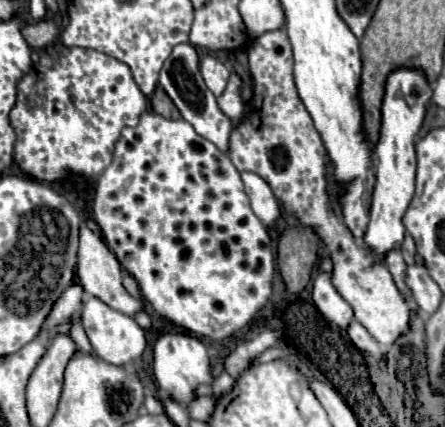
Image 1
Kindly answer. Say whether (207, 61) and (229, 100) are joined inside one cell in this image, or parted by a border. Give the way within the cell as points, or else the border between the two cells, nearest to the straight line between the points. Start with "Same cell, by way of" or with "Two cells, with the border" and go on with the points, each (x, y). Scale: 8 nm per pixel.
Two cells, with the border (217, 98), (220, 95), (222, 95), (222, 93), (226, 90), (232, 71)

